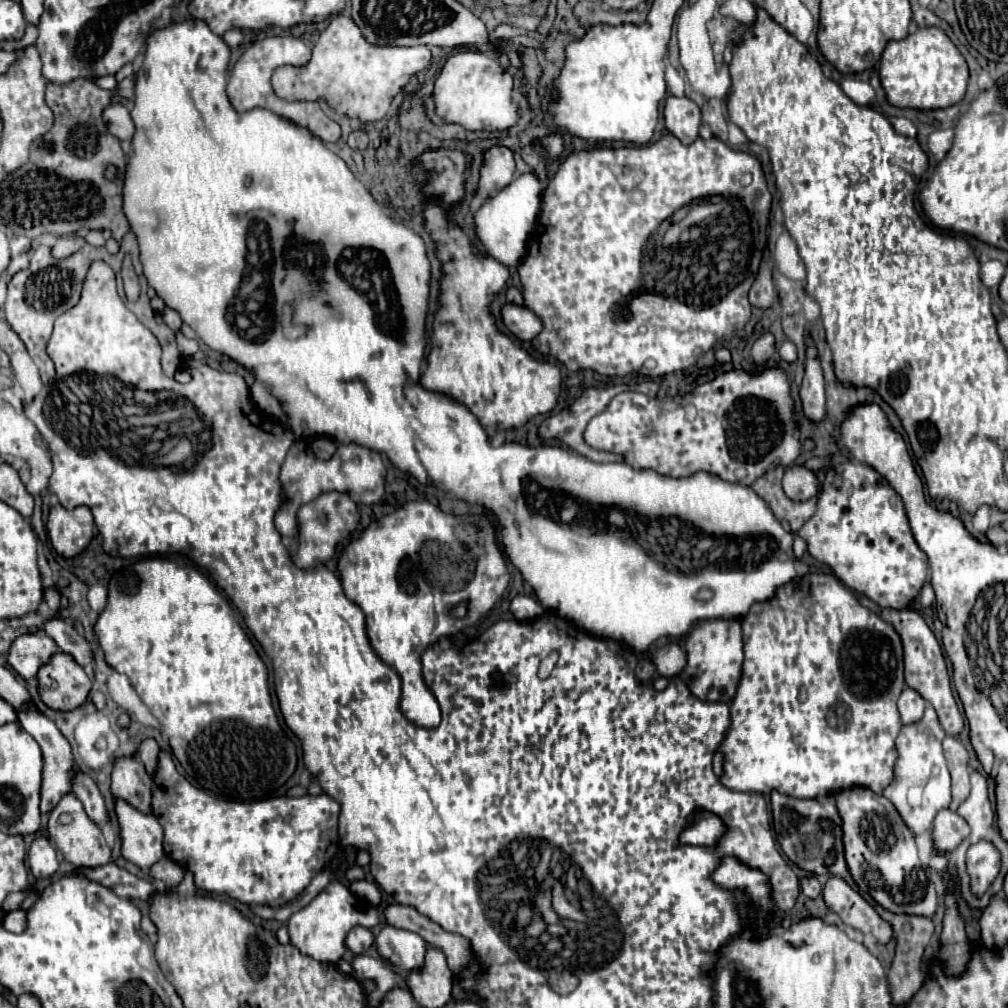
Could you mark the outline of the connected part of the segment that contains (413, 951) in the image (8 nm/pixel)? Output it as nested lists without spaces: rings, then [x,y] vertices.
[[[391,924],[379,932],[375,944],[381,958],[391,962],[393,970],[397,972],[411,972],[421,968],[427,950],[427,944],[419,934],[395,928]]]

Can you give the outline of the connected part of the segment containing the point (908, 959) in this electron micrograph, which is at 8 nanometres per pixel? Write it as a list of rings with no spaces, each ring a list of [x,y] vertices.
[[[881,912],[879,916],[893,926],[893,936],[897,940],[897,954],[895,954],[895,960],[893,960],[891,972],[889,972],[889,988],[891,988],[893,1004],[905,1004],[923,986],[925,974],[921,972],[921,958],[923,958],[925,946],[929,944],[931,936],[933,936],[933,922],[929,918],[923,918],[923,916],[893,914],[893,912]]]

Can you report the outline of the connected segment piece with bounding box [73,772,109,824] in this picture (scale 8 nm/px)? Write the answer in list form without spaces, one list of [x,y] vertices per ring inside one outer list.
[[[77,772],[77,778],[73,782],[73,794],[81,800],[87,816],[95,824],[109,822],[109,812],[107,812],[107,806],[105,806],[105,798],[99,792],[99,788],[97,788],[97,784],[91,776],[87,776],[83,772]]]

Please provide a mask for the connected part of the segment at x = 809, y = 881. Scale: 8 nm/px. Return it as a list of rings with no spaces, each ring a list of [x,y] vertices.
[[[807,874],[807,876],[803,878],[803,882],[801,882],[801,890],[805,892],[805,896],[817,898],[819,892],[821,892],[821,884],[819,884],[819,880],[817,880],[813,874]]]

